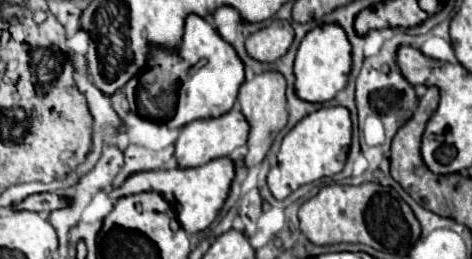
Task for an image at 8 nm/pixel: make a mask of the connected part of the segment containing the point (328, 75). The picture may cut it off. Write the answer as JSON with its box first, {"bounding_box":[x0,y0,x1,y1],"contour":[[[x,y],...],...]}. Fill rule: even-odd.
{"bounding_box":[294,24,352,102],"contour":[[[318,24],[304,36],[294,62],[296,94],[302,100],[306,102],[332,100],[346,86],[350,72],[352,72],[352,44],[340,24]]]}

